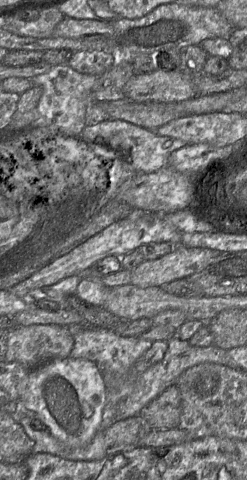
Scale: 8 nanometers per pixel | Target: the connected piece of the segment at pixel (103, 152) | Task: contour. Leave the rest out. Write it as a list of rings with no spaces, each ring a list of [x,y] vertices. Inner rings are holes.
[[[107,119],[89,124],[82,130],[80,138],[100,157],[113,160],[118,154],[135,173],[158,171],[168,164],[168,158],[172,152],[187,145],[183,140],[159,135],[156,130],[121,119]]]

